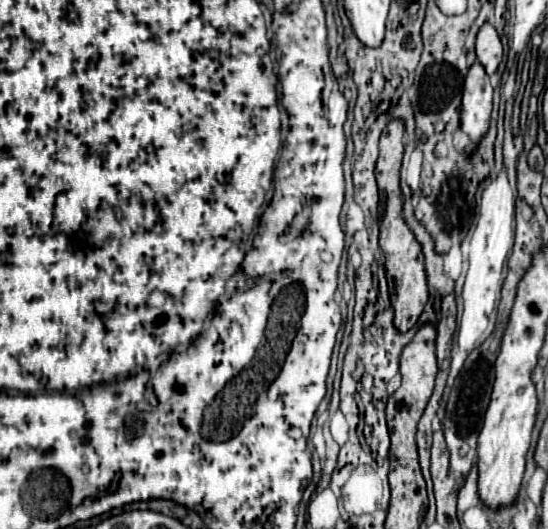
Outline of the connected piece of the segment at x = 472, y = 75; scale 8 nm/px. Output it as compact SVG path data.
M481 62L469 68L463 86L463 108L461 108L461 130L465 130L473 144L477 144L489 128L493 86L489 74L483 70Z

